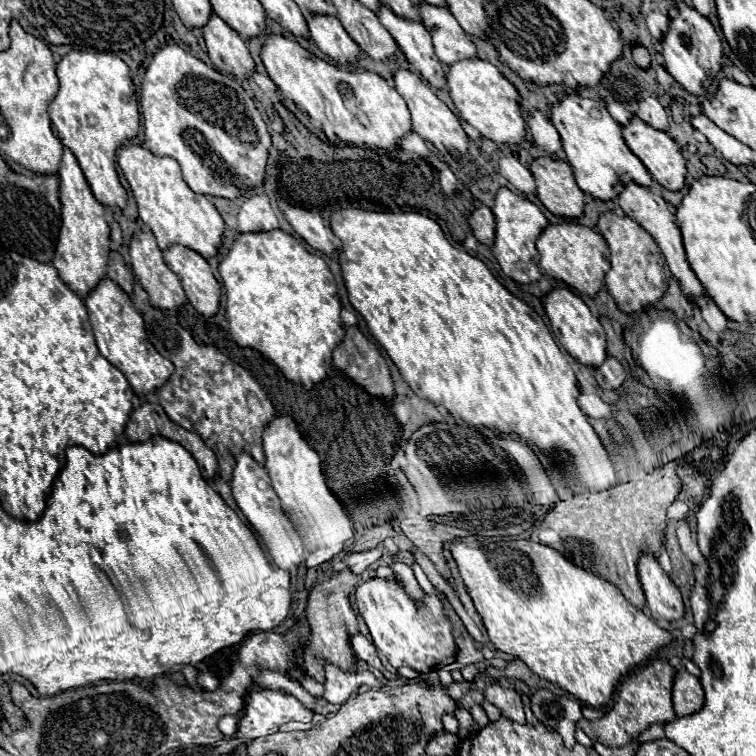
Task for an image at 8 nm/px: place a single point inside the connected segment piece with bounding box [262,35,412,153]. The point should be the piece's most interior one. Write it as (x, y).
(361, 109)

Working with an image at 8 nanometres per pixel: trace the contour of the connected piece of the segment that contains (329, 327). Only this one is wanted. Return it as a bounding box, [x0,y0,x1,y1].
[220,231,344,389]

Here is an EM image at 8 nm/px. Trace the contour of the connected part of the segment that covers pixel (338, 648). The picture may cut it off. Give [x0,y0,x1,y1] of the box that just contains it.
[304,569,362,683]

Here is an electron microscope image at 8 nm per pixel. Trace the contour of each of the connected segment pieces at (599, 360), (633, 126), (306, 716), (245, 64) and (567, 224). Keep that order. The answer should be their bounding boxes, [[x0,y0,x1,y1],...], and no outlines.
[[544,287,606,367],[622,117,686,191],[236,689,312,741],[202,13,256,79],[536,221,610,297]]

